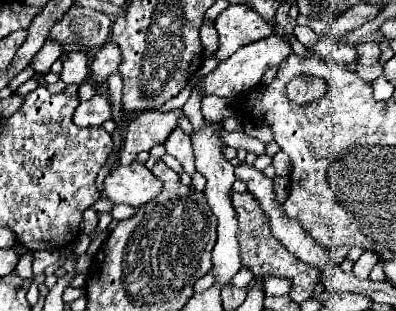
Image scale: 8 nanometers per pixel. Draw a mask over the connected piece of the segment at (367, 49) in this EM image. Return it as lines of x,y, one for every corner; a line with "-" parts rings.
360,43
356,45
358,63
360,65
374,65
380,61
380,47
378,43

